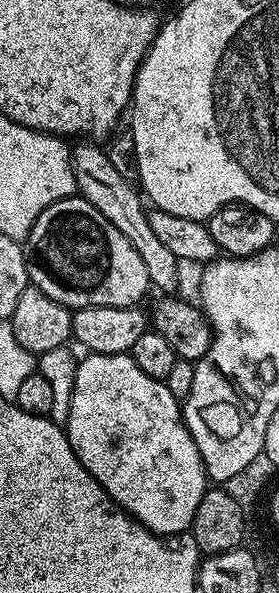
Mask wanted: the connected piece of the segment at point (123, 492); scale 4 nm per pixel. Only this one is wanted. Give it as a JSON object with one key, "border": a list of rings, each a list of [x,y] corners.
{"border":[[[95,352],[84,358],[86,360],[82,359],[77,366],[69,418],[63,425],[79,462],[83,462],[91,478],[103,486],[109,497],[147,530],[159,537],[188,533],[193,526],[195,510],[199,510],[199,502],[207,491],[207,473],[185,425],[182,405],[175,394],[167,390],[164,380],[143,374],[143,370],[135,366],[132,355]]]}

